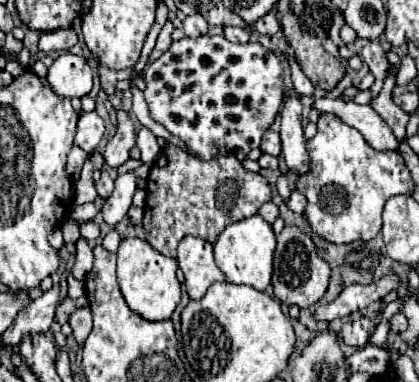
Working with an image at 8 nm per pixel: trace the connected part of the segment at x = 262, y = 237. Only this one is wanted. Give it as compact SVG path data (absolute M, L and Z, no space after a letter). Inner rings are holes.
M252 215L244 221L230 223L218 235L214 243L214 261L220 267L220 271L226 275L228 283L250 285L258 291L264 291L270 285L270 277L272 277L274 247L276 247L276 235L272 227L260 215Z

